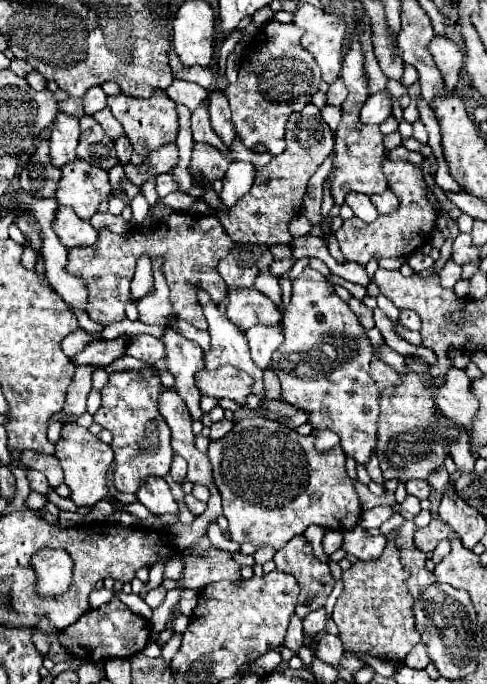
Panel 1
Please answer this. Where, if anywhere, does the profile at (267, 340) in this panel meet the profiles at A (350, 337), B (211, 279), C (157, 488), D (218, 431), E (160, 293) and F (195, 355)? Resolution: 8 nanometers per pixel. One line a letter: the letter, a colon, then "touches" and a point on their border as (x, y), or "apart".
A: touches (280, 345)
B: apart
C: apart
D: apart
E: apart
F: apart

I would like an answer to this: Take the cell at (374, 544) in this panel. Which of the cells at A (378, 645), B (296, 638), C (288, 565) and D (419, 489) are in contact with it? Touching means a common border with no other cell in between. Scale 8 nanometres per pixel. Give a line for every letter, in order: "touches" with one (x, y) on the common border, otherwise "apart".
A: touches (381, 552)
B: apart
C: apart
D: apart

